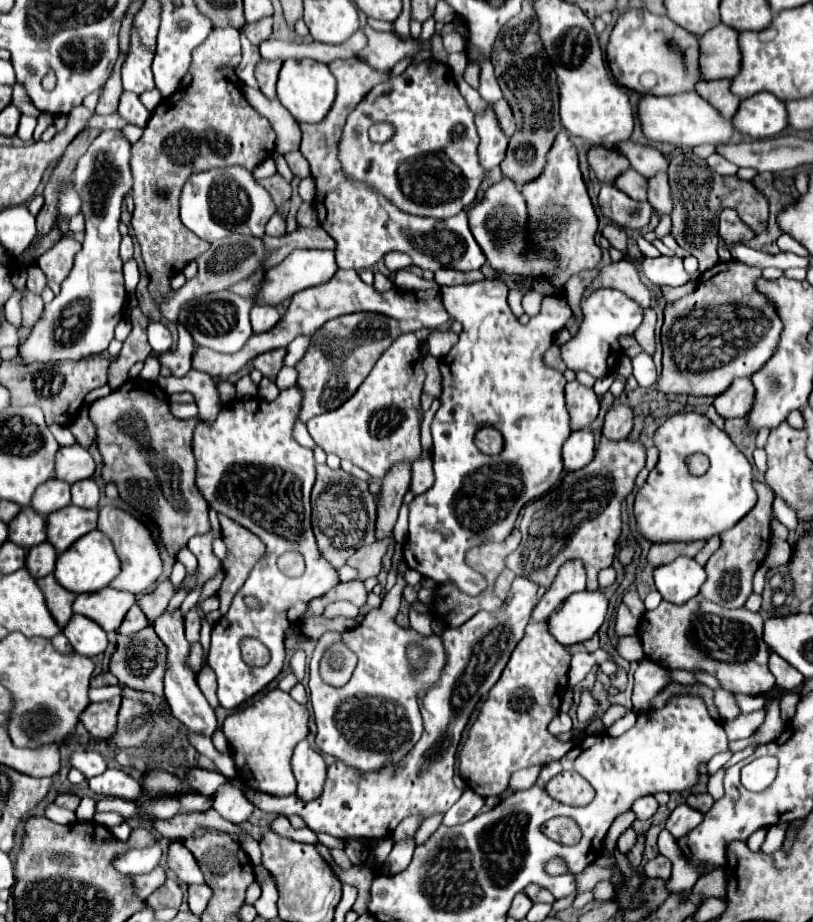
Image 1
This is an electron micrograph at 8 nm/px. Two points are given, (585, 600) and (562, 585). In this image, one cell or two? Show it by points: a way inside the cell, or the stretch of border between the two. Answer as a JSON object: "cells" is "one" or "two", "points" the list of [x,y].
{"cells":"two","points":[[547,622],[548,617],[570,595],[586,590]]}

